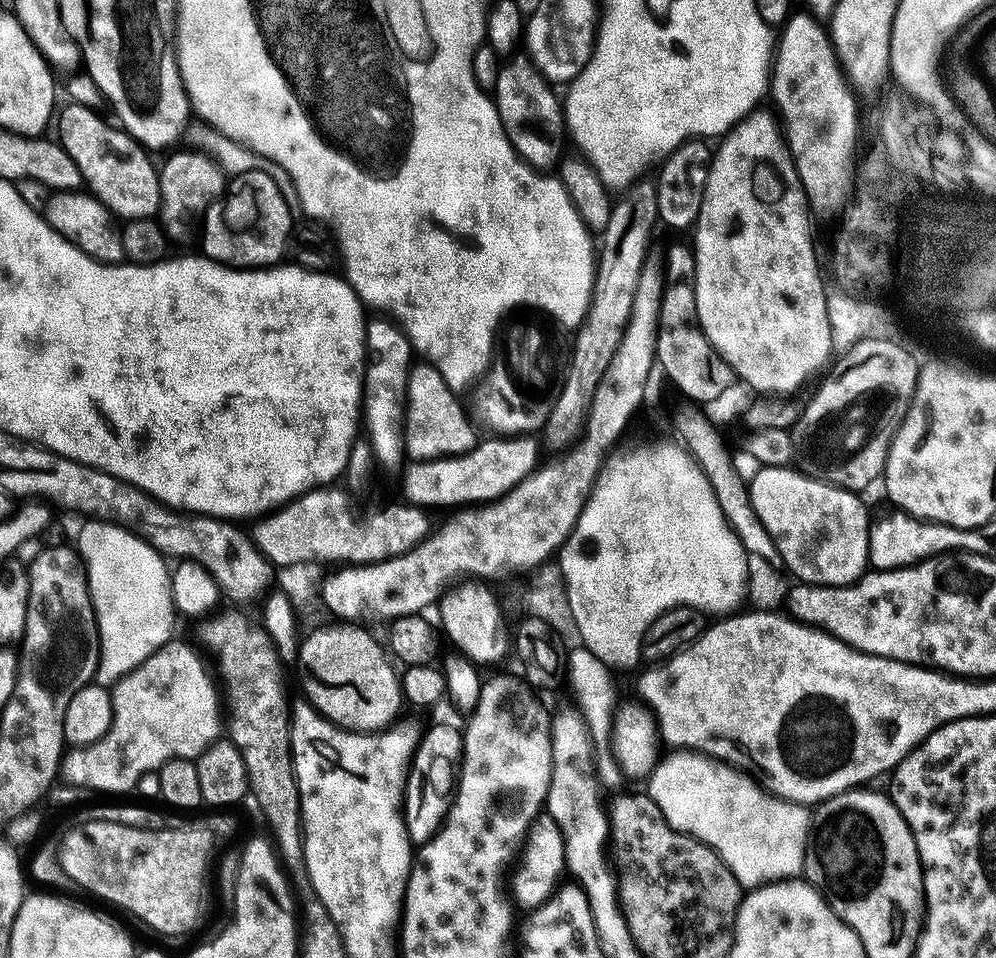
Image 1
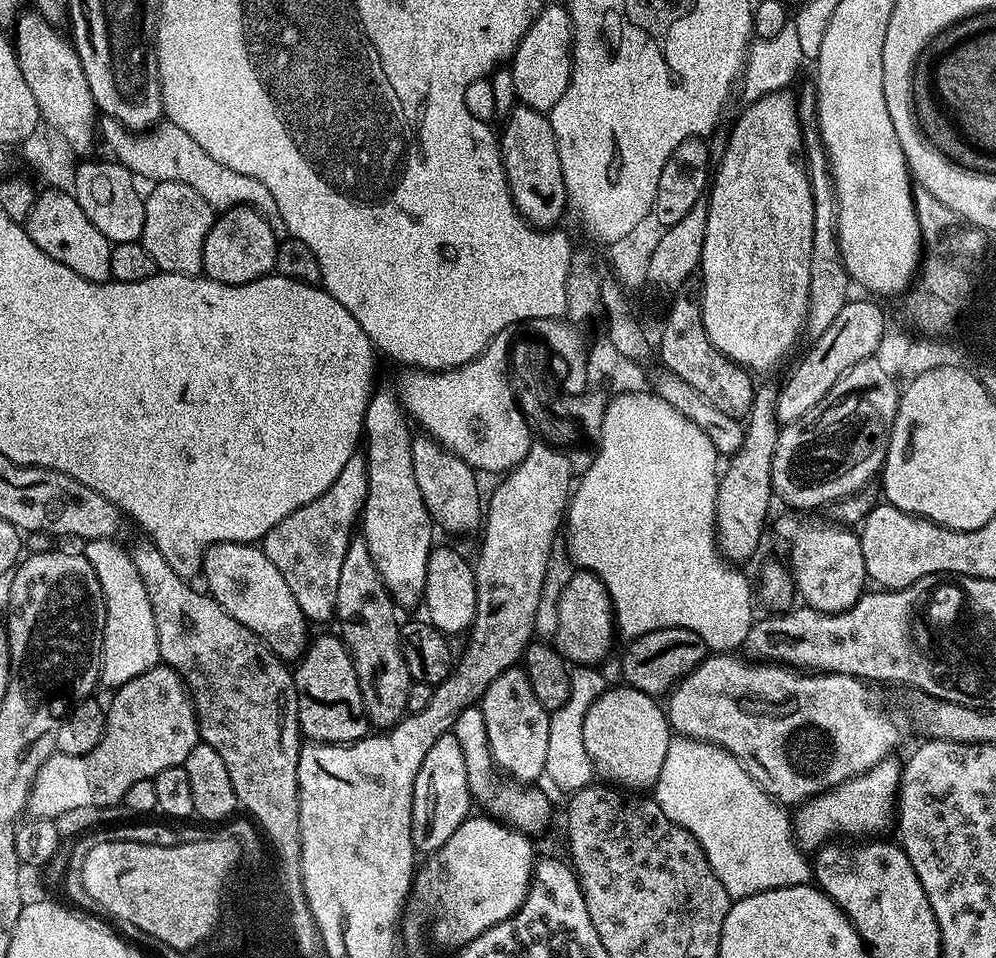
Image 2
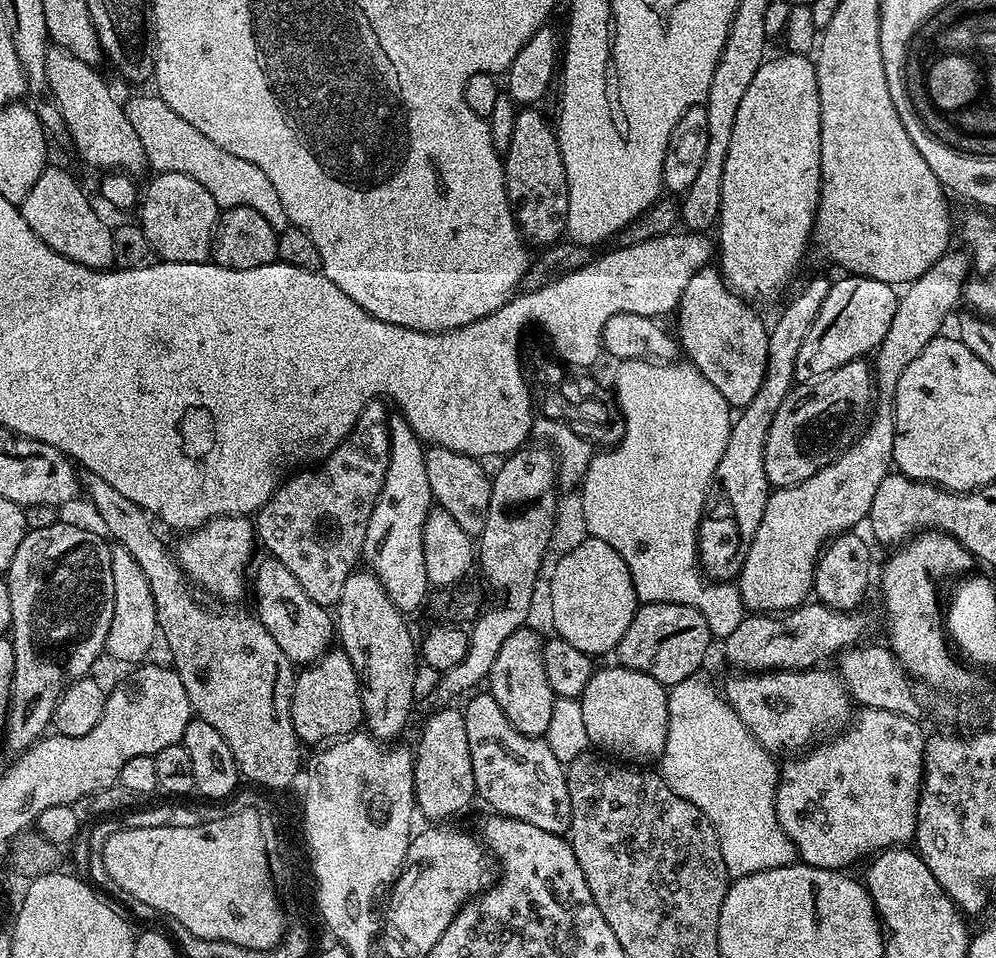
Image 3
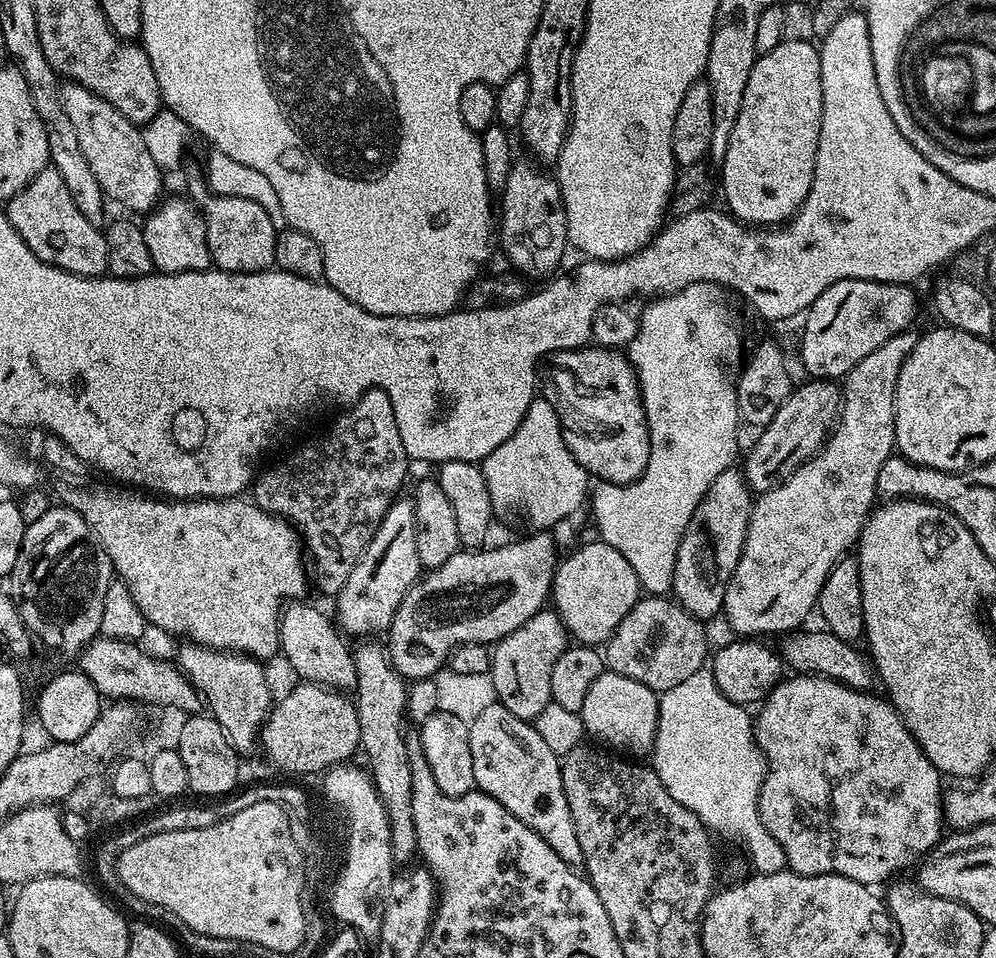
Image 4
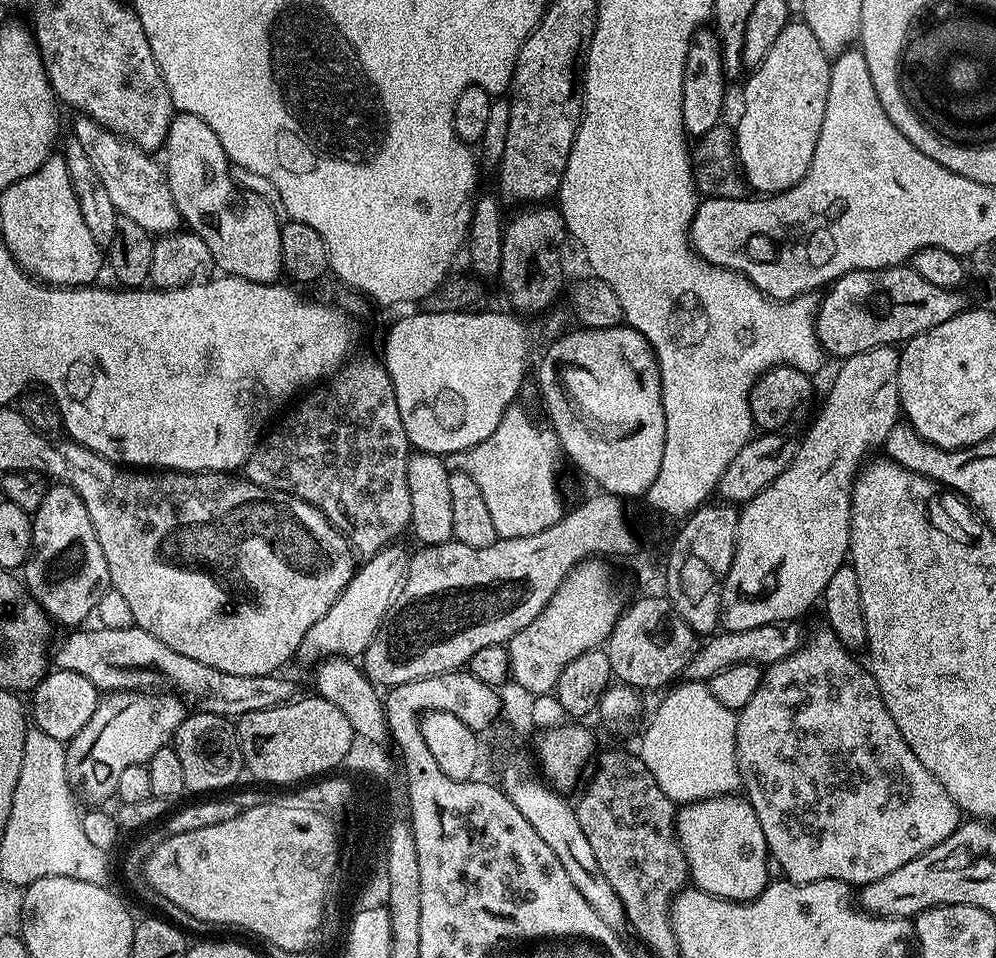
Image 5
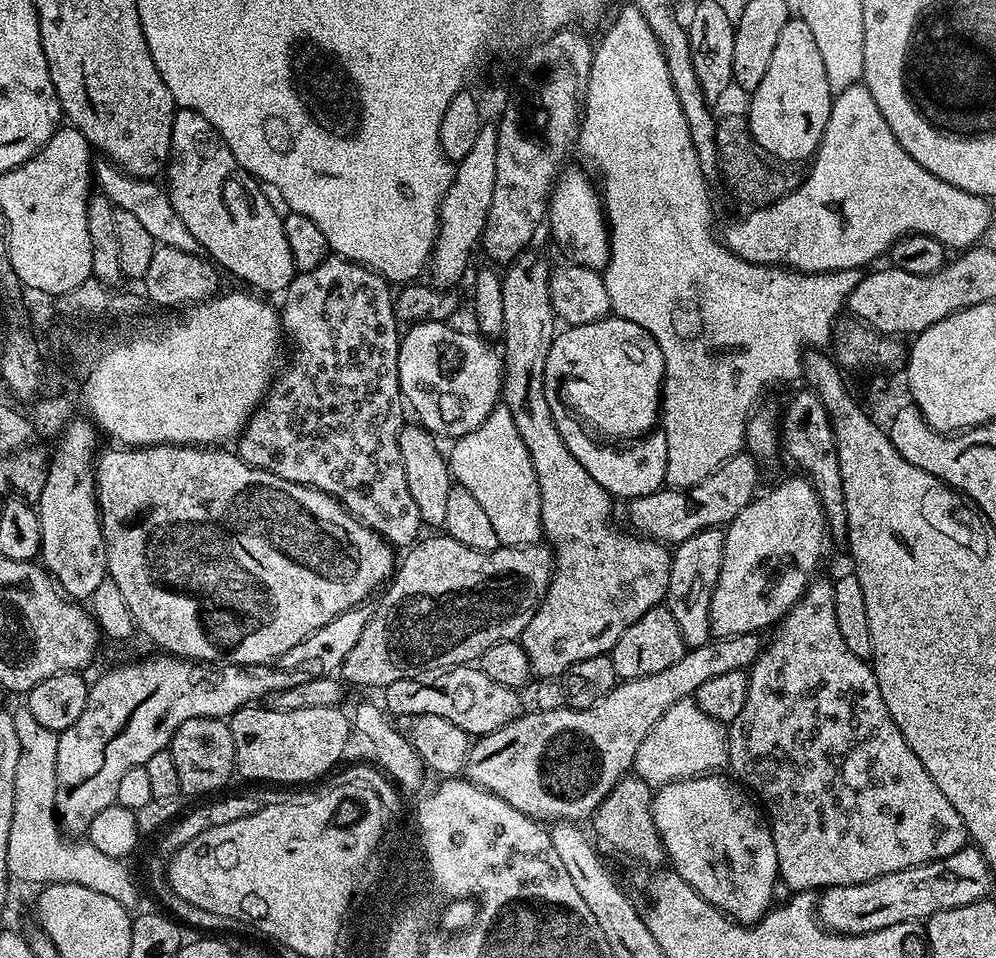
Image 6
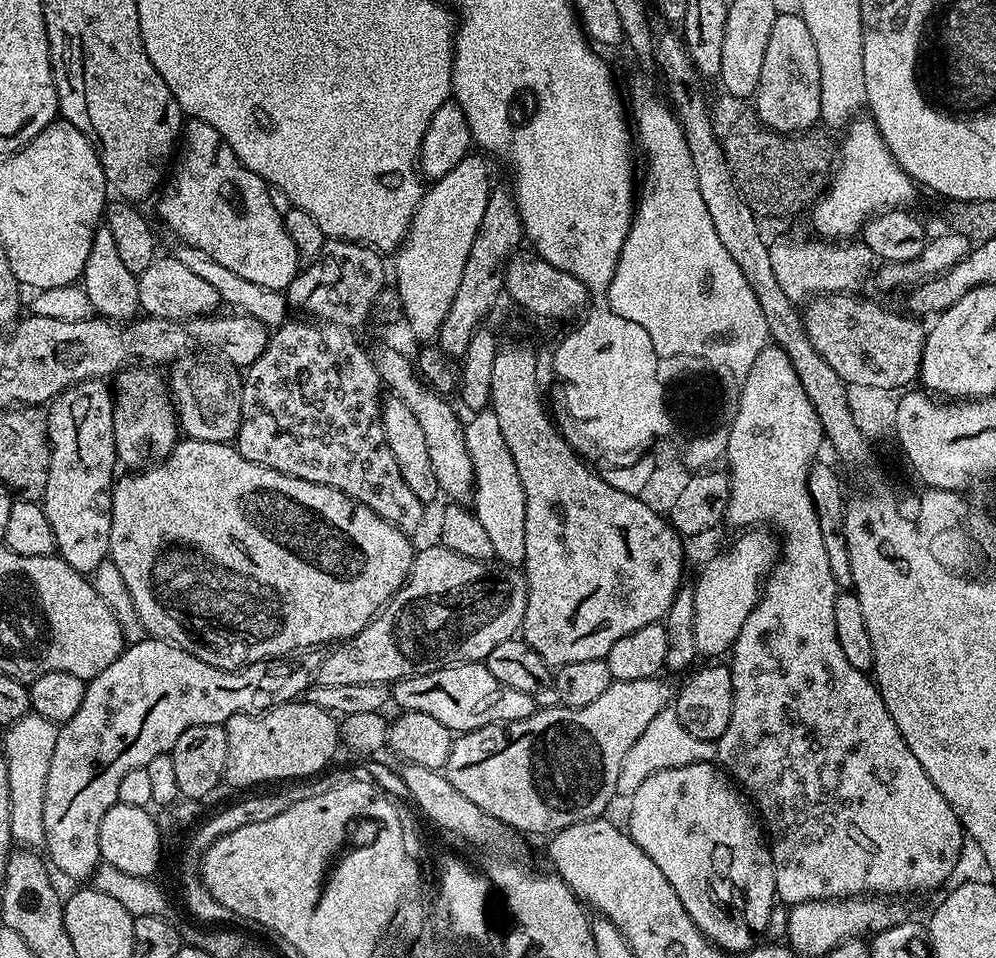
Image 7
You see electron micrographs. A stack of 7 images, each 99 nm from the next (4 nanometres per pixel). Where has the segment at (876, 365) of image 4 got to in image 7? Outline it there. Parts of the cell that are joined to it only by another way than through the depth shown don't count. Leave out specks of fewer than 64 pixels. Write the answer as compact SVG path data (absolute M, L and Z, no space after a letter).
M744 530L729 552L716 556L700 572L692 588L694 594L694 646L704 658L720 658L738 638L750 610L760 600L762 581L776 566L782 551L777 537L768 530Z

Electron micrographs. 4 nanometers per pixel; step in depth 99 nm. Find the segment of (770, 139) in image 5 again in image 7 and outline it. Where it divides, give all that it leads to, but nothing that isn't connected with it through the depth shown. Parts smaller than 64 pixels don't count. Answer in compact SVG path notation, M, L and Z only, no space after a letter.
M781 11L774 22L774 30L770 30L770 42L766 42L766 59L762 62L762 78L758 78L758 90L754 97L754 111L759 116L767 128L781 134L799 134L815 129L821 123L820 107L822 106L822 78L818 70L818 50L814 50L814 38L810 35L810 30L806 27L806 22L795 11Z

